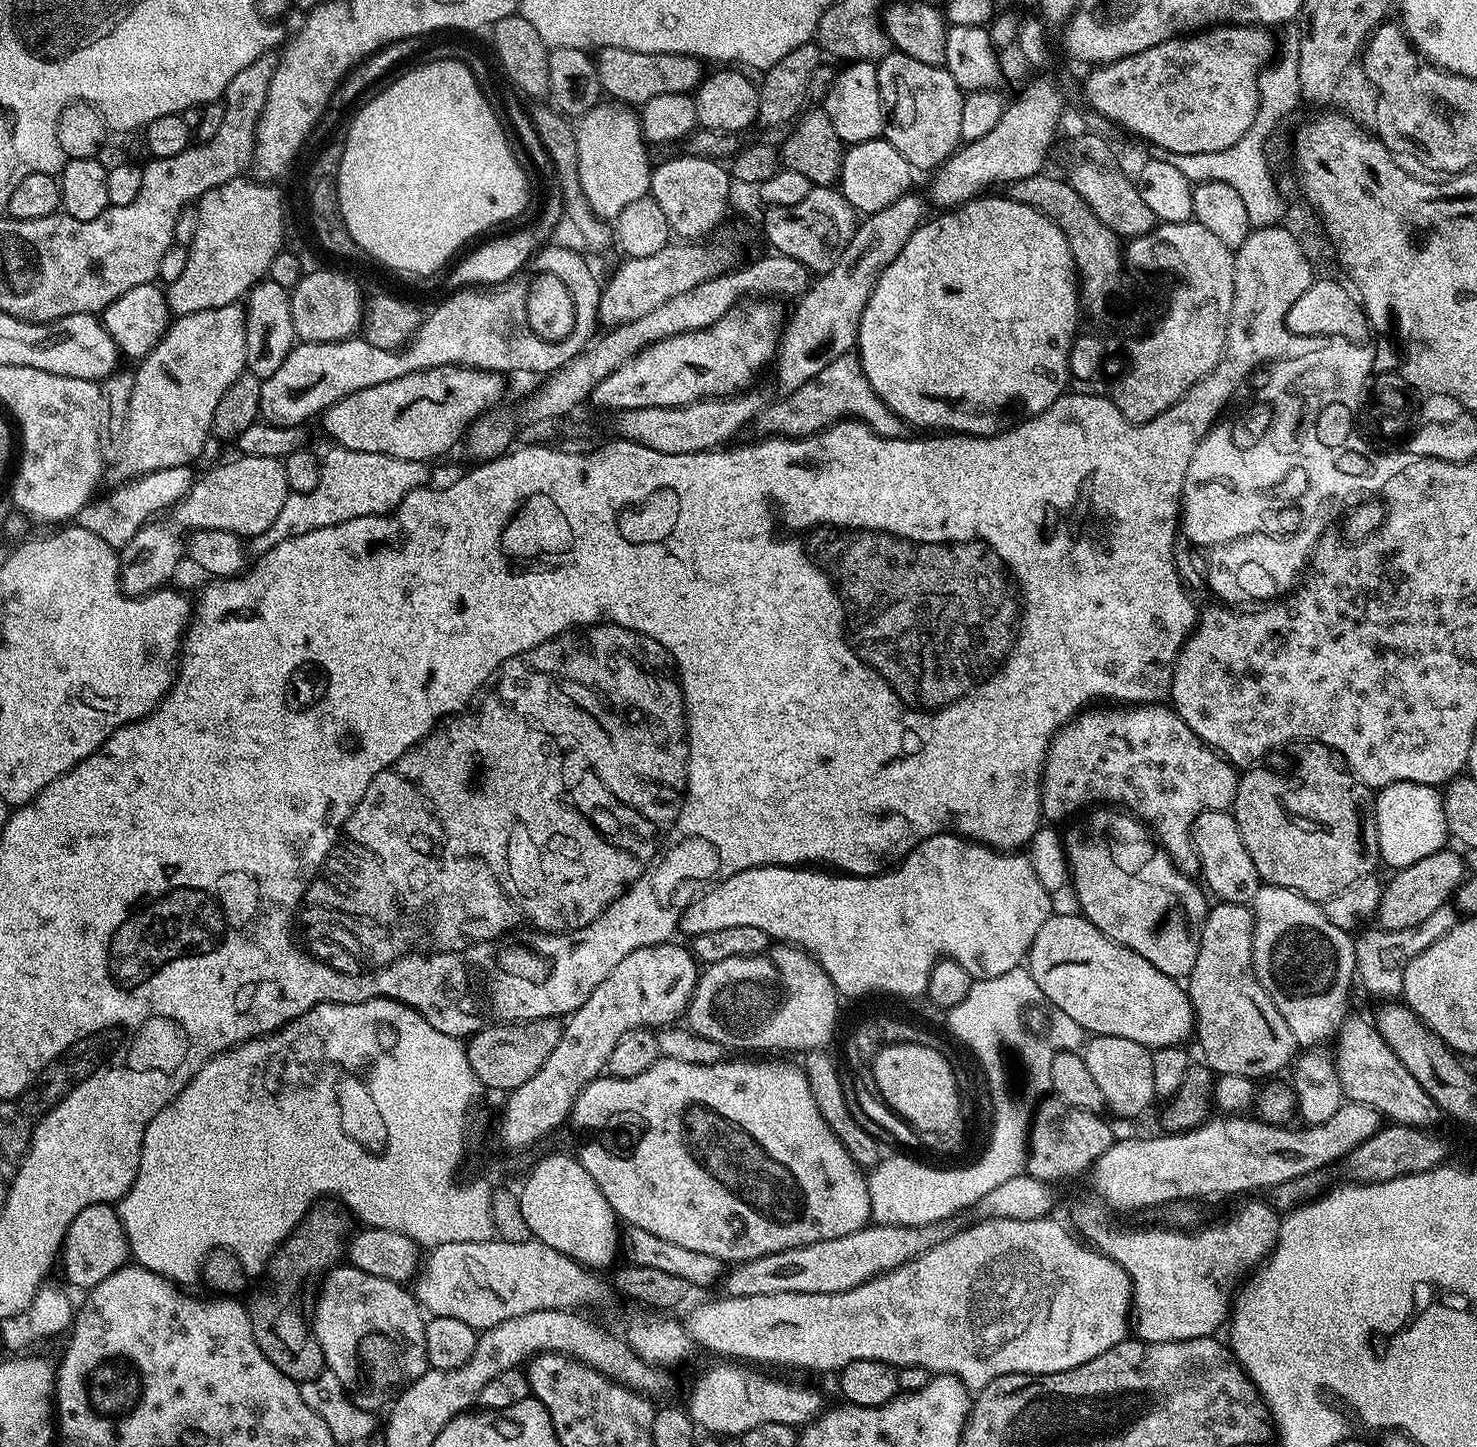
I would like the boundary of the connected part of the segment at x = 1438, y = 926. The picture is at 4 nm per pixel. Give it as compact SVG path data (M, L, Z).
M1445 906L1434 910L1434 914L1430 914L1430 918L1426 918L1426 922L1418 922L1418 926L1413 928L1393 932L1387 930L1361 931L1354 940L1359 983L1361 980L1370 991L1377 992L1380 996L1399 997L1404 990L1404 967L1415 956L1422 954L1422 950L1426 950L1426 946L1434 946L1434 942L1438 942L1438 938L1445 936L1457 922L1458 913L1455 907Z

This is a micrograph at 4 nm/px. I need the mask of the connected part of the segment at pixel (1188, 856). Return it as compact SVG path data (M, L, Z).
M1159 703L1111 708L1114 709L1106 712L1085 711L1079 718L1069 720L1053 737L1040 787L1043 815L1047 819L1049 816L1052 820L1060 820L1067 812L1082 807L1087 800L1113 800L1116 803L1113 805L1123 806L1151 829L1181 872L1195 877L1200 870L1200 859L1192 844L1192 823L1203 812L1231 809L1236 796L1237 769L1216 749L1200 740L1171 707Z

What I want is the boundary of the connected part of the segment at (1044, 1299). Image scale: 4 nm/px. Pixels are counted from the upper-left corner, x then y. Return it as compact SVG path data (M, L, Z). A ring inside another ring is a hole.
M984 1218L973 1228L964 1228L953 1236L945 1235L939 1244L925 1250L920 1256L908 1260L894 1270L868 1280L854 1290L838 1294L798 1294L779 1292L778 1294L754 1294L754 1298L724 1296L722 1300L712 1300L700 1304L686 1319L689 1337L708 1352L717 1352L717 1357L731 1358L736 1362L755 1362L760 1364L781 1364L784 1368L805 1368L808 1372L839 1373L850 1362L873 1360L886 1362L899 1370L904 1368L925 1368L931 1374L956 1376L970 1390L985 1388L994 1378L1006 1374L1018 1374L1022 1378L1049 1376L1055 1372L1065 1372L1079 1364L1098 1358L1112 1345L1122 1342L1130 1332L1130 1307L1132 1305L1132 1284L1128 1274L1118 1262L1099 1250L1079 1244L1058 1221L1053 1218L1038 1220L1019 1220L1018 1218Z

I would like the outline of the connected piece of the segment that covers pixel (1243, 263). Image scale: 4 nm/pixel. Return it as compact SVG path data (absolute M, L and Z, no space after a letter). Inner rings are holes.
M1253 229L1234 255L1234 294L1224 348L1232 348L1232 332L1236 332L1236 328L1240 328L1240 332L1248 332L1248 336L1260 336L1260 340L1264 340L1264 352L1260 352L1264 364L1281 358L1301 357L1324 348L1328 340L1322 340L1319 336L1290 335L1282 328L1282 318L1290 312L1292 300L1304 295L1314 281L1311 259L1300 253L1294 240L1278 230Z

